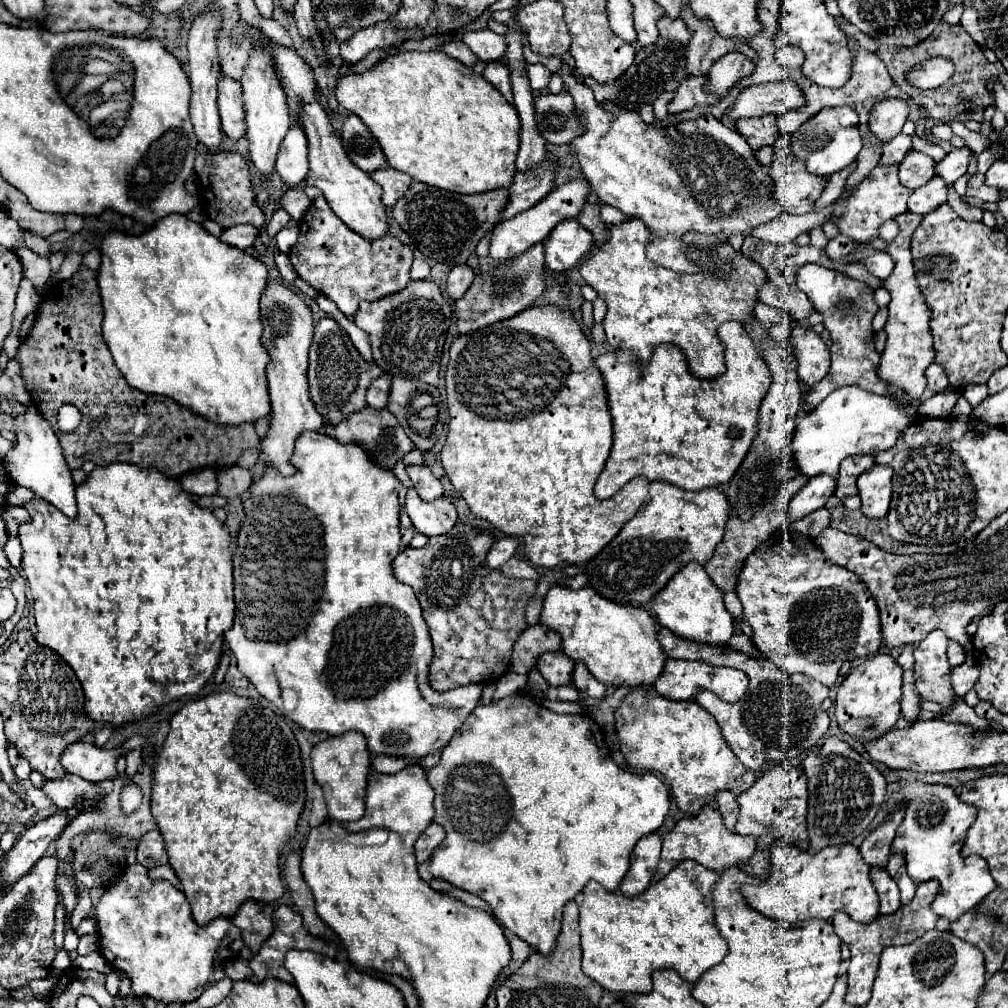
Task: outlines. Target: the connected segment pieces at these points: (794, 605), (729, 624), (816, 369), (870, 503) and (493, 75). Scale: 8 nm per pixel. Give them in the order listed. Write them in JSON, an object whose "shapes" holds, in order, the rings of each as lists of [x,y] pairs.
{"shapes":[[[[786,527],[778,529],[746,557],[744,569],[738,575],[736,591],[744,607],[744,619],[752,627],[752,643],[764,653],[764,657],[774,661],[786,673],[806,673],[826,687],[832,687],[838,679],[842,661],[868,657],[878,651],[882,645],[882,629],[878,607],[862,579],[840,565],[828,563],[812,543],[814,541],[806,535],[796,537]]],[[[688,563],[680,569],[670,583],[654,595],[654,613],[658,623],[670,629],[674,635],[712,645],[726,645],[734,633],[732,615],[724,607],[724,593],[712,583],[700,563]]],[[[792,329],[792,343],[798,355],[798,379],[808,387],[818,383],[830,369],[826,343],[810,329]]],[[[874,465],[872,469],[864,471],[858,479],[858,495],[862,499],[862,511],[868,517],[880,519],[888,513],[890,507],[890,481],[892,481],[892,467],[890,465]]],[[[488,63],[482,77],[490,81],[504,97],[508,103],[512,103],[512,83],[510,83],[510,71],[502,63]]]]}

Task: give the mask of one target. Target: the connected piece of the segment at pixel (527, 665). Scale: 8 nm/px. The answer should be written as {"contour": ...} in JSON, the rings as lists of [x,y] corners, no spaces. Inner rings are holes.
{"contour":[[[532,625],[516,639],[510,669],[514,673],[526,675],[536,667],[540,655],[556,653],[556,651],[560,651],[560,635],[550,629],[546,631],[546,627]]]}

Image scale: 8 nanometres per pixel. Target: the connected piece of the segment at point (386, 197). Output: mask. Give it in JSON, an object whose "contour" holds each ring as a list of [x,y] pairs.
{"contour":[[[378,169],[370,173],[370,177],[382,187],[382,203],[386,207],[392,207],[412,183],[412,179],[406,173],[396,169]]]}

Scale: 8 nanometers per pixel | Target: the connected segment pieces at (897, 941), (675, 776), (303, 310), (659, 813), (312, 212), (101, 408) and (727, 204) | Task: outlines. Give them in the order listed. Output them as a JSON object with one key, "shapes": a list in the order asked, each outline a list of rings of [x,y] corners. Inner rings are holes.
{"shapes":[[[[936,879],[918,883],[916,895],[908,905],[902,905],[896,913],[892,915],[878,915],[872,923],[858,923],[854,919],[850,919],[848,915],[844,915],[842,911],[838,911],[832,917],[832,925],[836,935],[850,947],[850,967],[848,967],[848,993],[846,993],[846,1001],[850,1005],[866,1005],[872,993],[872,983],[876,977],[876,969],[878,969],[878,961],[880,961],[880,953],[882,949],[890,947],[890,945],[904,945],[904,943],[912,943],[914,939],[918,939],[920,935],[924,935],[928,929],[934,929],[938,917],[930,911],[930,903],[934,901],[938,891],[938,883]]],[[[636,687],[630,689],[630,693],[624,697],[622,705],[616,709],[616,737],[620,741],[620,751],[628,759],[628,763],[636,769],[650,769],[658,771],[666,777],[666,781],[672,787],[672,793],[676,797],[678,809],[682,813],[696,815],[704,805],[714,801],[714,795],[718,791],[732,791],[740,795],[754,783],[754,773],[744,767],[738,757],[732,753],[728,743],[724,741],[716,719],[702,709],[696,701],[672,701],[658,695],[652,687]]],[[[272,281],[262,293],[260,309],[262,309],[262,325],[264,325],[262,343],[270,355],[266,377],[268,377],[270,401],[272,401],[272,423],[270,423],[266,437],[260,443],[258,465],[262,469],[274,467],[282,475],[294,475],[296,469],[290,463],[290,457],[294,453],[296,437],[304,431],[318,431],[324,425],[322,415],[316,411],[312,397],[308,395],[308,377],[306,377],[308,349],[312,343],[312,333],[314,333],[312,313],[306,301],[298,297],[298,293]]],[[[514,693],[504,699],[494,699],[492,703],[480,703],[476,709],[468,715],[460,731],[450,739],[450,743],[442,749],[442,759],[436,767],[428,769],[428,783],[436,791],[434,799],[434,823],[440,823],[446,831],[446,839],[442,841],[440,847],[430,857],[430,873],[436,879],[446,879],[454,887],[460,887],[464,891],[470,891],[484,901],[490,903],[492,911],[500,917],[500,925],[508,927],[512,933],[516,933],[520,939],[524,939],[530,947],[534,947],[540,953],[552,953],[556,945],[556,935],[560,933],[560,919],[562,919],[562,907],[566,901],[574,899],[578,891],[584,889],[586,881],[594,879],[602,883],[608,891],[616,891],[620,885],[620,879],[626,875],[630,867],[630,853],[634,845],[638,843],[640,837],[656,831],[668,813],[670,807],[670,797],[666,785],[656,777],[654,773],[644,773],[644,775],[634,775],[624,769],[620,769],[610,751],[600,747],[594,733],[592,733],[592,719],[586,715],[558,715],[550,709],[544,709],[544,705],[536,703],[528,695]]],[[[324,197],[314,199],[300,219],[300,235],[290,251],[290,261],[298,277],[310,283],[320,295],[330,297],[346,317],[356,313],[362,299],[380,299],[404,289],[410,283],[412,259],[412,249],[392,235],[382,235],[374,241],[356,235],[332,215]]],[[[80,267],[76,275],[72,275],[66,281],[60,281],[52,285],[46,291],[46,297],[42,295],[42,301],[36,309],[36,323],[30,331],[30,335],[20,345],[16,359],[22,363],[22,377],[26,383],[28,393],[32,395],[32,401],[40,409],[40,413],[50,421],[54,433],[60,439],[64,459],[70,469],[82,467],[84,461],[92,461],[96,465],[108,465],[112,461],[126,461],[134,463],[138,467],[156,467],[158,471],[164,471],[166,475],[178,479],[180,475],[196,469],[226,469],[236,465],[240,455],[246,449],[256,449],[260,439],[254,429],[254,423],[242,423],[242,425],[218,425],[214,421],[208,421],[206,417],[182,407],[170,397],[160,395],[146,395],[142,391],[134,391],[122,377],[122,373],[116,369],[114,359],[110,355],[110,349],[106,347],[102,339],[102,303],[98,295],[98,283],[96,283],[96,271]],[[64,403],[72,403],[82,413],[82,423],[72,433],[62,433],[56,425],[58,409]]],[[[562,63],[558,75],[560,75],[562,81],[564,81],[564,91],[574,99],[576,119],[584,125],[584,133],[578,135],[578,137],[574,137],[574,139],[570,141],[570,149],[572,149],[572,153],[576,155],[576,159],[578,159],[578,163],[580,163],[580,167],[582,167],[582,173],[584,173],[586,181],[590,183],[592,191],[598,195],[598,199],[600,199],[602,203],[620,209],[626,217],[638,217],[638,219],[644,221],[644,225],[646,225],[648,231],[650,231],[650,245],[646,245],[646,257],[648,257],[652,263],[662,265],[662,267],[668,267],[668,269],[678,271],[678,273],[694,273],[694,271],[698,271],[698,267],[696,267],[694,263],[690,263],[690,261],[682,255],[682,247],[678,247],[678,245],[688,243],[688,245],[694,245],[694,247],[700,247],[700,249],[702,249],[702,247],[708,249],[708,247],[712,247],[716,241],[726,241],[726,239],[728,239],[730,235],[734,235],[734,233],[746,235],[752,227],[758,227],[758,225],[762,225],[762,223],[768,223],[768,221],[776,219],[776,217],[784,211],[784,209],[776,203],[776,199],[770,195],[770,191],[774,191],[772,177],[762,169],[762,165],[760,165],[760,163],[756,161],[756,157],[754,157],[754,151],[748,147],[748,143],[744,143],[744,137],[742,137],[740,133],[736,133],[736,129],[726,127],[722,121],[718,121],[718,119],[714,119],[714,117],[698,117],[698,119],[682,121],[682,123],[676,123],[676,125],[670,125],[670,127],[646,125],[646,123],[640,119],[640,115],[638,115],[636,111],[624,111],[624,109],[616,107],[616,105],[604,105],[604,107],[600,107],[600,103],[598,103],[598,101],[594,99],[594,95],[592,95],[592,89],[590,89],[588,85],[584,85],[584,83],[578,83],[578,81],[574,79],[574,75],[570,73],[570,67],[568,67],[568,65]],[[704,163],[718,163],[718,165],[714,165],[710,177],[704,175]],[[740,177],[752,177],[752,187],[746,187],[746,195],[744,195],[744,187],[740,187],[738,183],[732,183],[732,181],[736,181],[736,179],[740,179]]]]}

